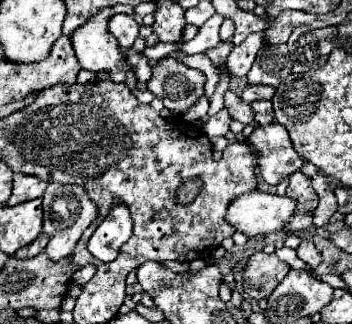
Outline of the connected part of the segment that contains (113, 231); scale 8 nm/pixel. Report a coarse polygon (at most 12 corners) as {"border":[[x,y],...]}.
{"border":[[115,201],[87,245],[103,263],[131,239],[127,205]]}

